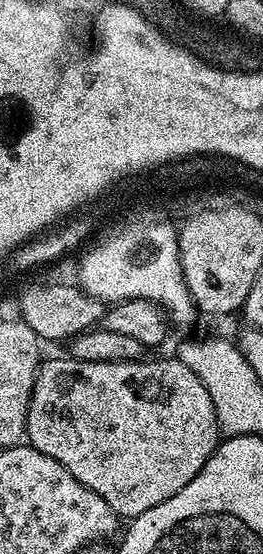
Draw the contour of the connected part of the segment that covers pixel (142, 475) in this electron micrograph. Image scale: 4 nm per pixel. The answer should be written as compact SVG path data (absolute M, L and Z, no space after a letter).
M70 356L46 360L35 373L27 412L25 438L30 446L57 460L124 520L177 496L205 468L221 441L213 401L201 380L175 356L149 358L137 362L82 362Z

